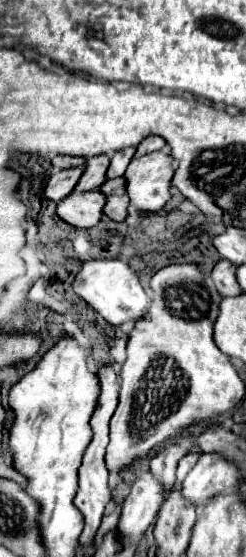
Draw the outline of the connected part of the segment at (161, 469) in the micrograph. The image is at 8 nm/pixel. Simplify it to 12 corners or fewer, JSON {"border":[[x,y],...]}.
{"border":[[191,437],[171,441],[149,461],[163,485],[163,499],[173,491],[177,463],[193,445]]}

